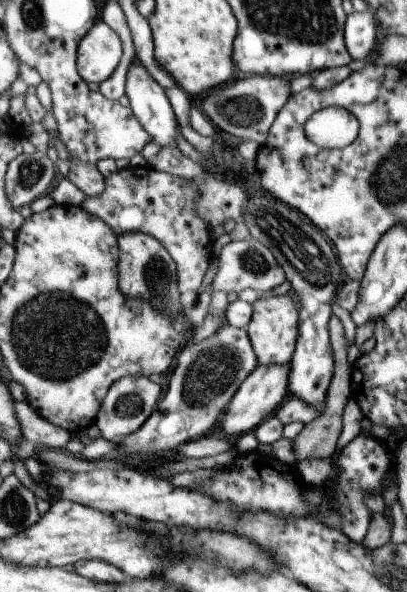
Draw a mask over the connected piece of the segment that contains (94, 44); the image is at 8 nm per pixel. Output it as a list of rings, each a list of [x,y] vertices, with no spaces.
[[[102,21],[80,43],[77,54],[78,71],[86,82],[100,85],[118,69],[124,53],[121,35]]]

